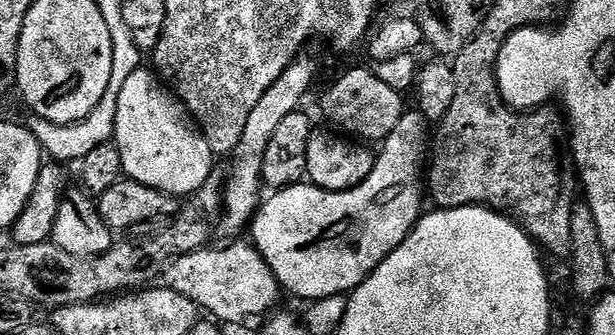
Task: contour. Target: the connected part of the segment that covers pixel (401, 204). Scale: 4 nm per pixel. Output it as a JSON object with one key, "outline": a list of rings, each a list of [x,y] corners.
{"outline":[[[407,111],[402,114],[400,123],[396,127],[396,131],[392,131],[392,135],[387,137],[384,144],[381,146],[382,154],[377,154],[372,171],[368,175],[368,179],[364,179],[356,187],[345,189],[339,193],[334,193],[331,189],[322,189],[313,183],[299,183],[290,185],[286,189],[279,189],[271,192],[269,196],[263,200],[258,206],[258,213],[248,230],[249,236],[252,238],[252,244],[255,249],[260,251],[260,255],[268,263],[268,267],[272,267],[272,271],[276,275],[279,286],[283,290],[286,289],[294,297],[299,297],[305,303],[313,303],[318,300],[328,299],[330,296],[340,296],[342,294],[349,295],[354,292],[358,286],[364,283],[364,279],[368,279],[376,271],[376,267],[380,267],[380,263],[384,263],[384,259],[388,259],[388,255],[392,255],[392,251],[396,251],[401,245],[406,242],[406,236],[414,230],[418,223],[419,217],[423,216],[424,208],[422,209],[422,197],[424,201],[424,161],[422,165],[422,156],[427,156],[428,153],[428,137],[426,141],[426,128],[428,122],[426,117],[419,111]]]}

